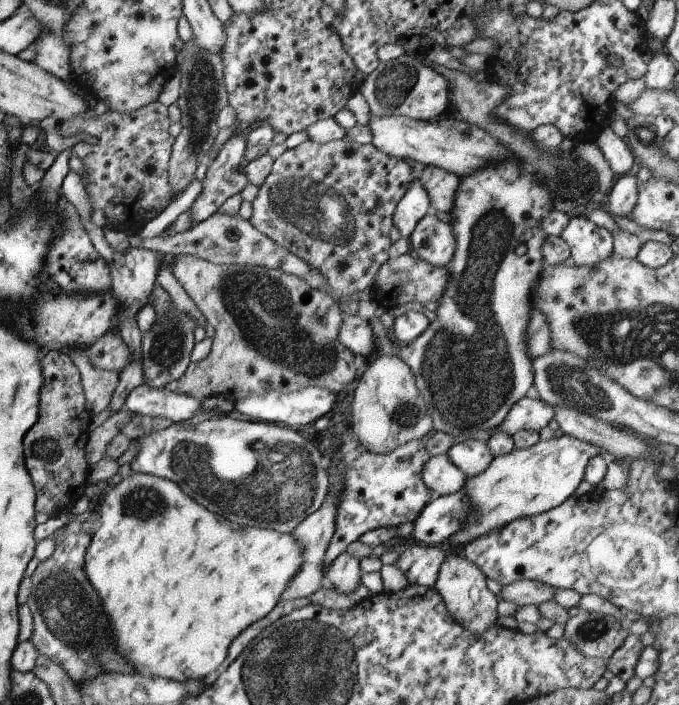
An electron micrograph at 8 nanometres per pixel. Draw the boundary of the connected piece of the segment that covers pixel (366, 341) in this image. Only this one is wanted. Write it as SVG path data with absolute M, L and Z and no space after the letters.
M343 315L343 322L338 328L337 340L353 356L361 356L370 360L376 354L371 326L368 321L358 316Z

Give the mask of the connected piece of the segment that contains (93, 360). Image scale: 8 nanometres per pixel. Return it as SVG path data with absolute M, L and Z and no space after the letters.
M107 332L97 338L82 357L93 367L118 373L131 362L129 347L123 344L118 332Z

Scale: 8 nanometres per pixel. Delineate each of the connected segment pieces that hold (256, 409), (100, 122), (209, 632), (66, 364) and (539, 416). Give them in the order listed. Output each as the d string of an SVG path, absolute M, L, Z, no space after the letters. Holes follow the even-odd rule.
M307 387L291 394L263 392L234 401L234 414L249 421L283 424L290 429L300 430L329 412L336 402L336 396L336 393L329 392L327 388L319 387Z
M158 100L129 114L108 110L83 124L85 132L97 136L97 144L77 142L71 149L88 176L88 181L81 182L89 198L89 214L95 210L106 213L104 226L129 234L126 236L132 241L149 220L150 213L159 214L173 200L167 175L174 141L167 131L169 125L167 107Z
M129 473L126 478L106 492L105 496L101 498L96 511L99 514L97 527L91 533L89 546L85 550L83 572L85 572L85 578L95 590L95 594L99 594L105 614L109 614L109 622L111 622L113 634L115 634L115 640L113 640L115 642L114 651L129 662L132 665L133 672L139 676L149 678L158 676L167 680L175 680L175 682L213 678L217 666L225 660L231 642L245 628L256 620L263 618L277 604L281 592L287 588L289 580L293 578L293 574L299 570L299 566L303 562L301 560L301 546L297 544L297 540L291 536L291 533L279 534L274 530L257 527L241 528L241 526L225 520L223 516L211 514L209 510L205 510L203 506L193 502L189 496L185 496L179 490L179 486L172 480L149 474ZM151 502L157 504L157 506L153 510L147 510L149 508L147 504L151 504Z
M51 350L41 358L43 386L39 390L39 416L37 422L23 436L25 468L35 489L34 509L52 516L60 510L72 491L81 484L87 485L85 442L88 432L85 424L90 414L85 411L85 396L79 383L79 372L67 352Z
M523 397L509 408L507 416L497 426L497 431L511 436L521 430L538 432L543 426L547 426L551 418L553 418L552 406L539 399Z

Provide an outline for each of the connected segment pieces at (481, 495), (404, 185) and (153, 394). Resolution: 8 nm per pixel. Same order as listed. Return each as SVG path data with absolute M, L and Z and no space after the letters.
M564 434L549 440L538 440L523 450L514 448L507 456L494 457L483 472L466 478L462 489L469 498L469 512L461 522L461 528L447 538L444 547L460 551L475 538L485 536L491 530L499 530L513 520L537 516L559 506L583 480L589 458L599 454L602 454L599 448Z
M346 137L326 143L311 142L311 140L307 139L291 149L284 150L284 152L273 161L269 174L265 177L263 184L258 187L257 196L252 200L252 212L248 221L260 233L264 232L268 234L270 239L274 239L275 244L285 247L286 251L293 252L295 256L301 258L301 260L309 264L311 268L315 268L315 270L325 278L330 294L335 300L338 300L339 298L349 296L349 294L355 294L357 291L367 290L373 283L377 269L385 260L388 260L391 254L392 244L387 237L387 233L392 226L392 214L399 199L407 192L407 188L411 186L413 180L415 180L413 170L407 163L402 159L390 157L383 154L383 152L379 152L371 143L354 143L349 145L347 144Z
M141 383L127 394L122 409L132 415L147 415L171 420L172 423L185 422L199 412L202 401L187 394L175 394L167 390L149 388Z

